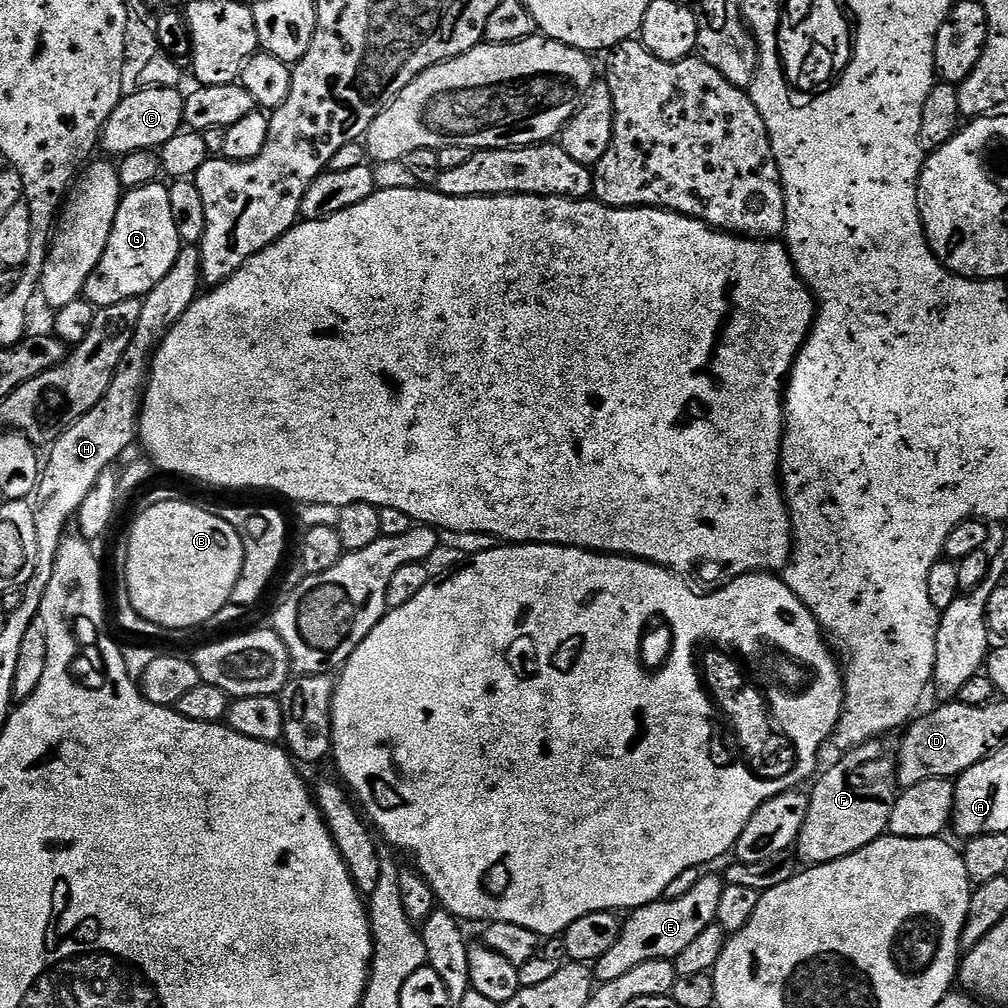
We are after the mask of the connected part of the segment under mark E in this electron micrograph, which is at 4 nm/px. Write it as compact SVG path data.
M719 875L704 876L685 896L680 896L677 900L661 898L652 904L643 904L640 908L635 909L629 915L632 917L623 921L618 934L618 942L614 942L614 946L610 946L610 950L606 950L606 954L602 954L602 958L595 961L595 979L601 984L614 982L614 978L622 978L622 974L630 974L630 970L634 970L634 966L642 966L642 962L654 962L655 960L675 961L676 956L682 954L682 950L686 950L686 946L690 946L690 942L694 942L694 938L698 938L698 934L702 934L702 930L706 930L706 926L716 923L718 901L722 899L722 890L725 886L723 879Z

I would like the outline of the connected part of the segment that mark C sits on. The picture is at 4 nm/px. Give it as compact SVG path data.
M141 87L138 92L123 97L114 114L110 114L110 118L104 124L102 148L109 152L109 157L116 156L112 158L158 150L182 131L184 97L185 93L179 87Z

